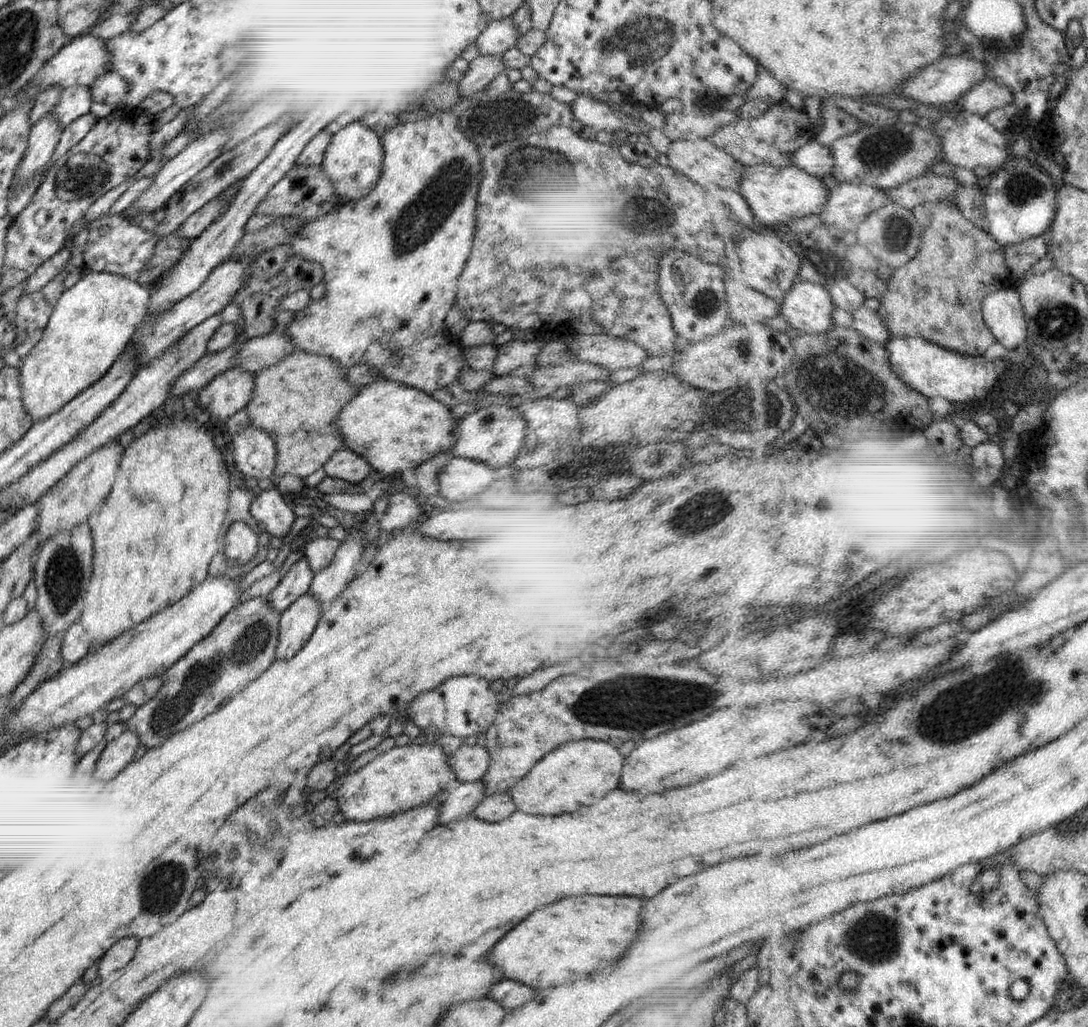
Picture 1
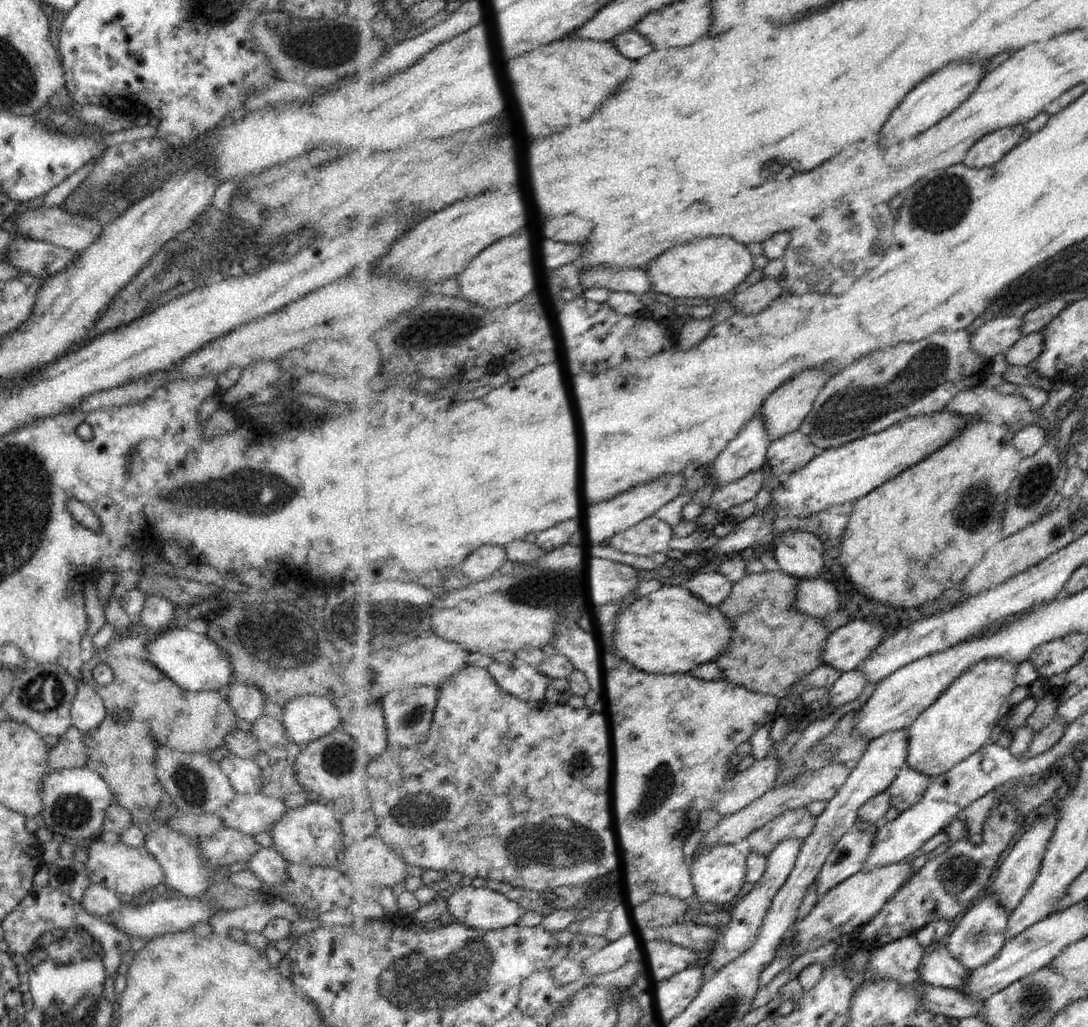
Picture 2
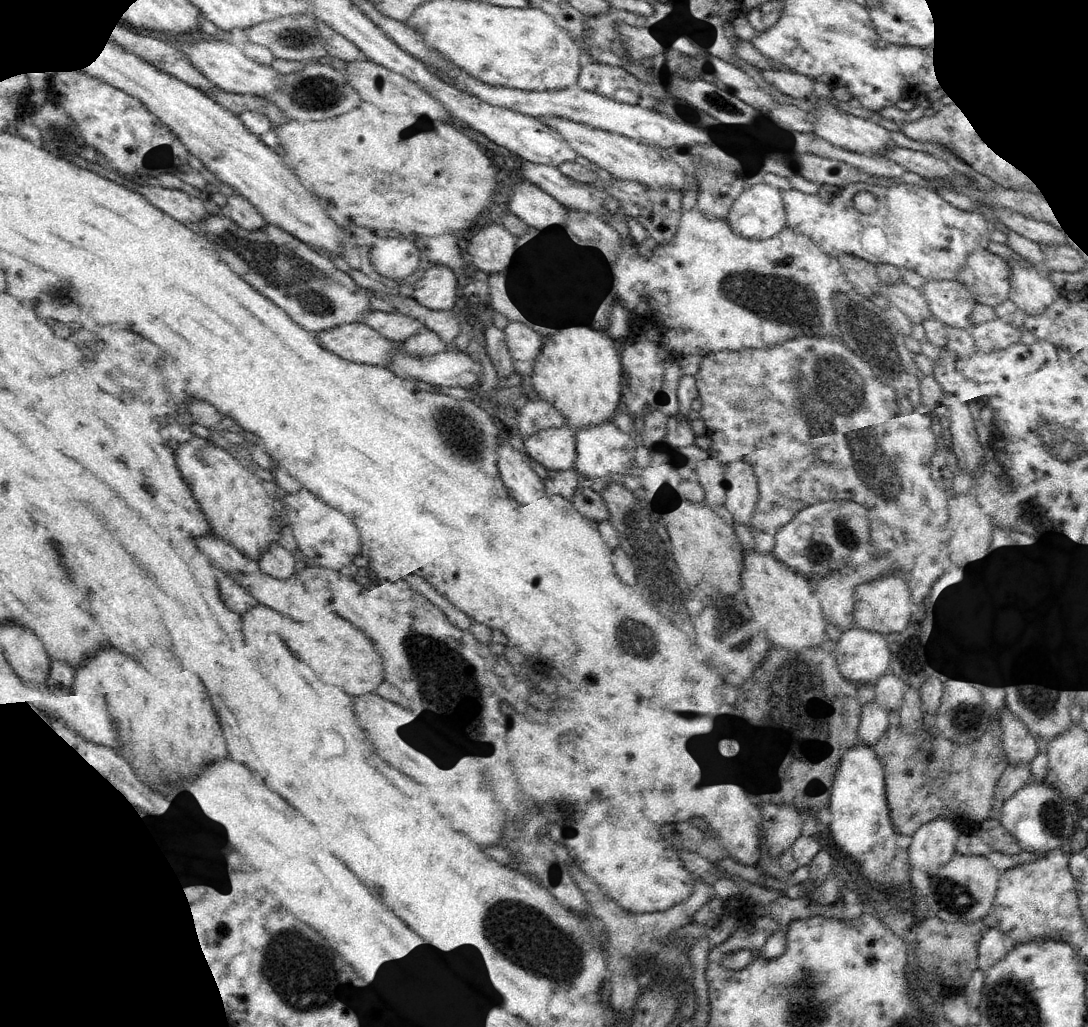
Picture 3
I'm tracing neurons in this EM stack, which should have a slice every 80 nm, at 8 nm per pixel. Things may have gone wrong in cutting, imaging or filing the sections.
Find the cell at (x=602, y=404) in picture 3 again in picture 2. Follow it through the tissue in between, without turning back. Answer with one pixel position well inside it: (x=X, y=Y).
(x=669, y=633)

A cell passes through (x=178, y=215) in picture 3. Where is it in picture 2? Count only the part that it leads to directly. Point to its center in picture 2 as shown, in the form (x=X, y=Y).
(x=999, y=336)

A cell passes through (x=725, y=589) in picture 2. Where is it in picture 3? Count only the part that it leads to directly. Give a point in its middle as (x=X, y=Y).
(x=523, y=342)

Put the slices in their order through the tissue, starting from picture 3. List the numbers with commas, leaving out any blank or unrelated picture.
3, 1, 2

